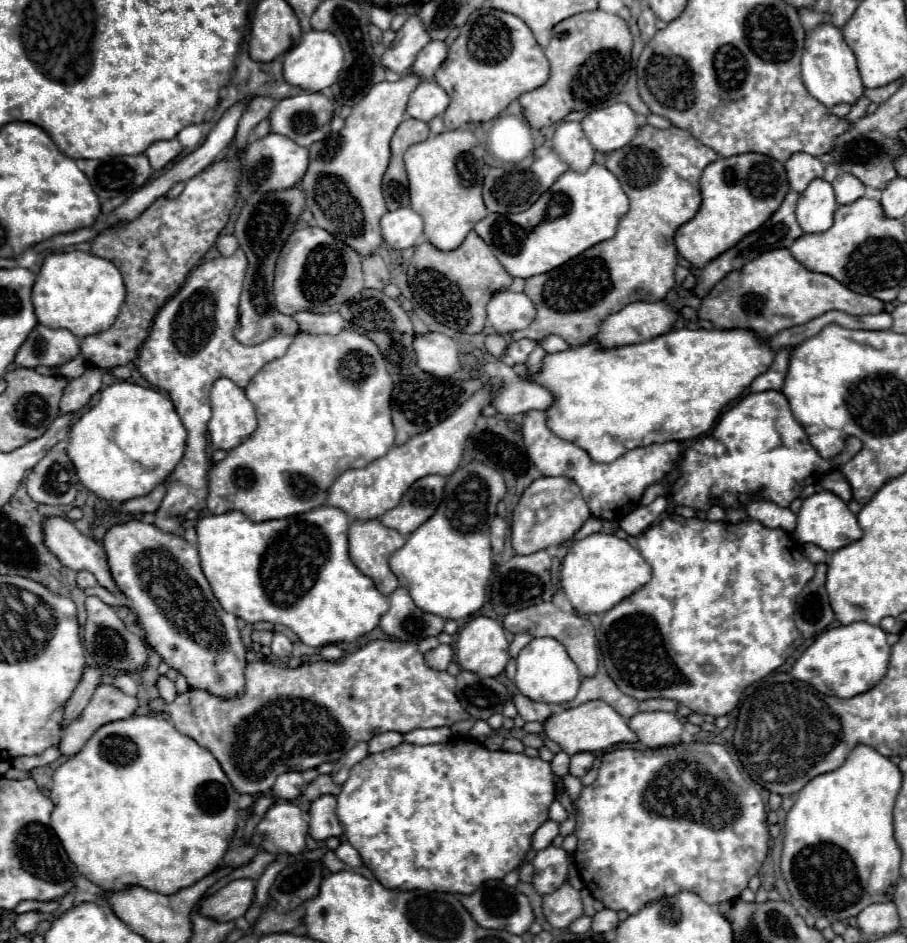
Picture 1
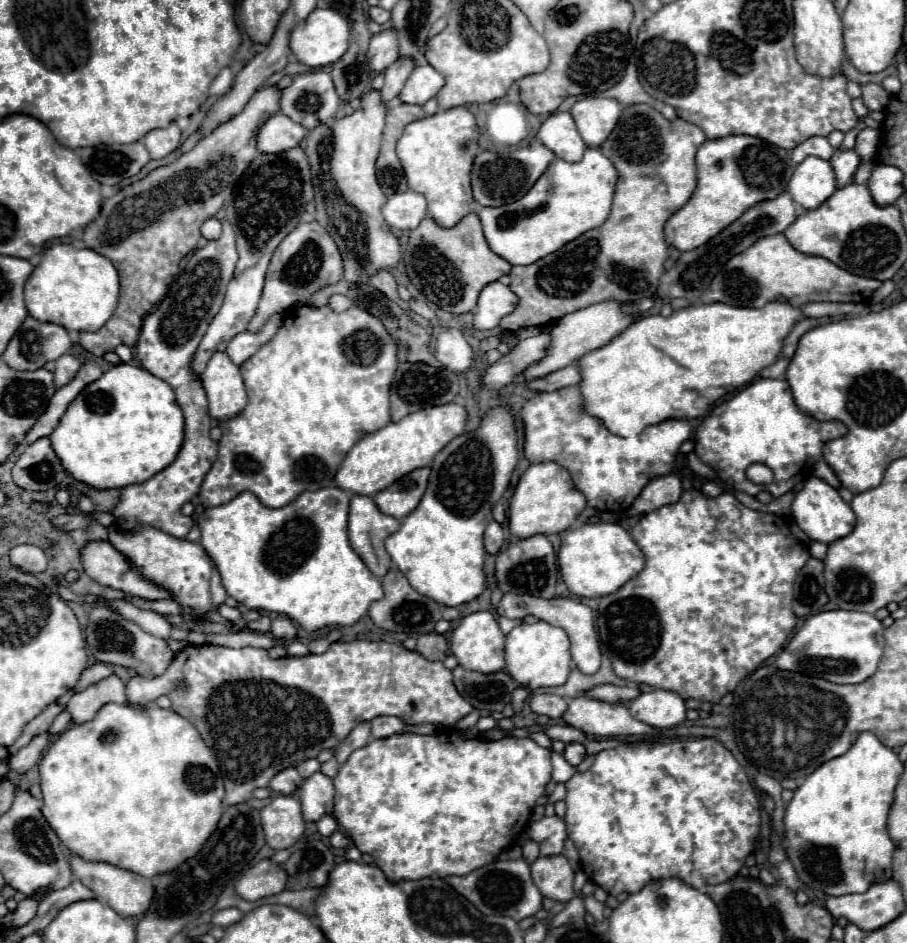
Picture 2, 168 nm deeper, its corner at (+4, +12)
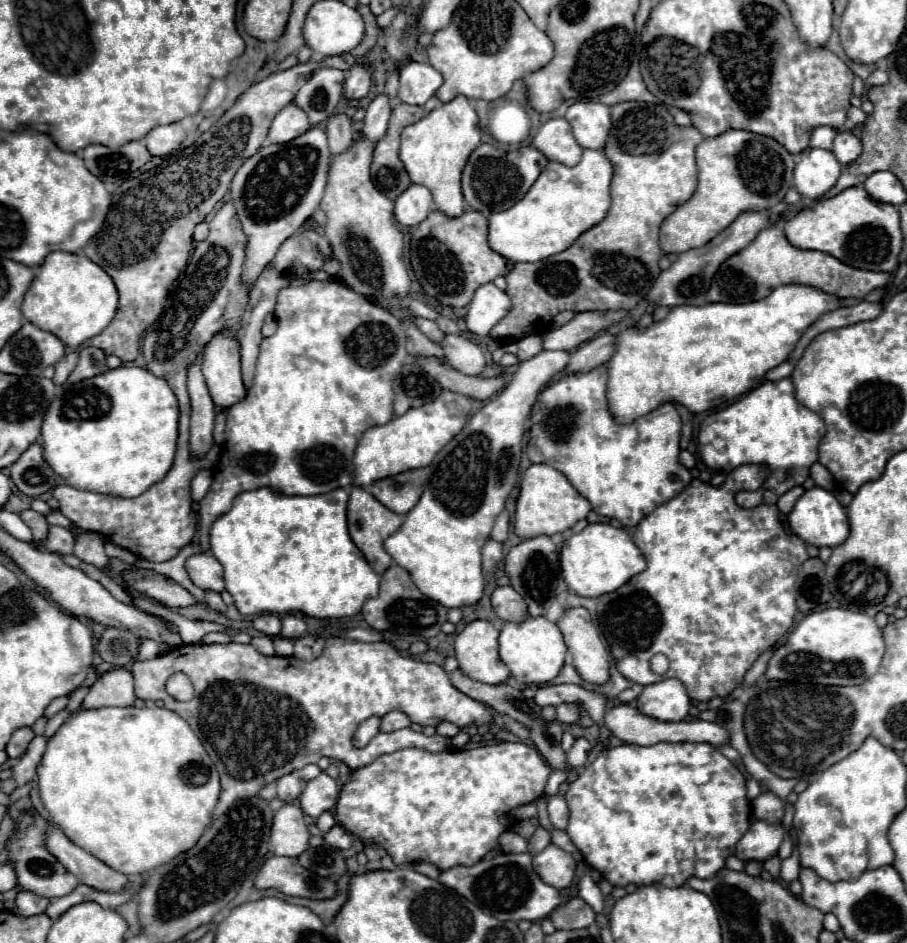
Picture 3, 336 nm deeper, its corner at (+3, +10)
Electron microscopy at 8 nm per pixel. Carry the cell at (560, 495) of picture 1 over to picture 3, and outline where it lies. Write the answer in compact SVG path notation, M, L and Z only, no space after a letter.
M531 465L521 479L521 493L515 511L515 533L521 539L537 535L555 535L571 529L579 519L585 519L591 511L591 503L575 491L575 487L551 465Z

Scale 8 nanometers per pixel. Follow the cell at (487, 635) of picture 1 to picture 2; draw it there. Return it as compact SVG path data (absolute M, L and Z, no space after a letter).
M476 611L460 619L452 631L450 649L456 655L458 665L464 665L464 669L476 669L480 673L496 673L504 669L504 633L498 627L496 615L490 611Z

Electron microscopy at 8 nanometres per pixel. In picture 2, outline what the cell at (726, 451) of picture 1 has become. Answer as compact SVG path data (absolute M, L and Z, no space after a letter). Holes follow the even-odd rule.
M758 379L710 411L696 429L694 451L700 461L710 465L732 489L748 495L768 491L778 499L810 475L814 463L822 459L822 447L828 441L844 437L846 433L848 429L840 421L816 421L800 413L792 401L786 379ZM752 463L768 465L774 471L774 481L770 485L748 481L746 469Z

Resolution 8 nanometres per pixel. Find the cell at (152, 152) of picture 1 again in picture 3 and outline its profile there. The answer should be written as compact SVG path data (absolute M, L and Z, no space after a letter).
M171 123L171 125L161 125L161 127L155 127L145 139L145 147L149 149L151 155L157 155L157 157L163 157L163 155L169 155L173 151L177 151L181 147L185 139L185 131L181 127L181 123Z

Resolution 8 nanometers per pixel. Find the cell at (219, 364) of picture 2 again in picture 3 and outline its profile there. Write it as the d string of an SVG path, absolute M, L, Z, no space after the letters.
M215 333L203 349L201 371L209 395L219 409L231 407L245 397L245 385L239 365L239 343L223 333Z

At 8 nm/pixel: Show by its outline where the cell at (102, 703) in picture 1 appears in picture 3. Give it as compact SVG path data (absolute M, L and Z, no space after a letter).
M111 669L103 673L83 699L83 709L97 707L131 707L135 703L133 675L129 669Z

